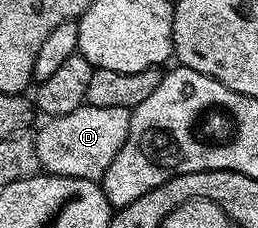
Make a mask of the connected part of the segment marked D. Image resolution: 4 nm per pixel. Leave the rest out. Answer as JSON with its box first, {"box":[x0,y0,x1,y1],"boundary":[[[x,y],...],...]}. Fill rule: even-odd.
{"box":[34,105,130,181],"boundary":[[[88,105],[62,117],[49,119],[34,138],[38,163],[50,174],[99,181],[123,147],[129,123],[130,110],[126,108],[96,108]]]}

